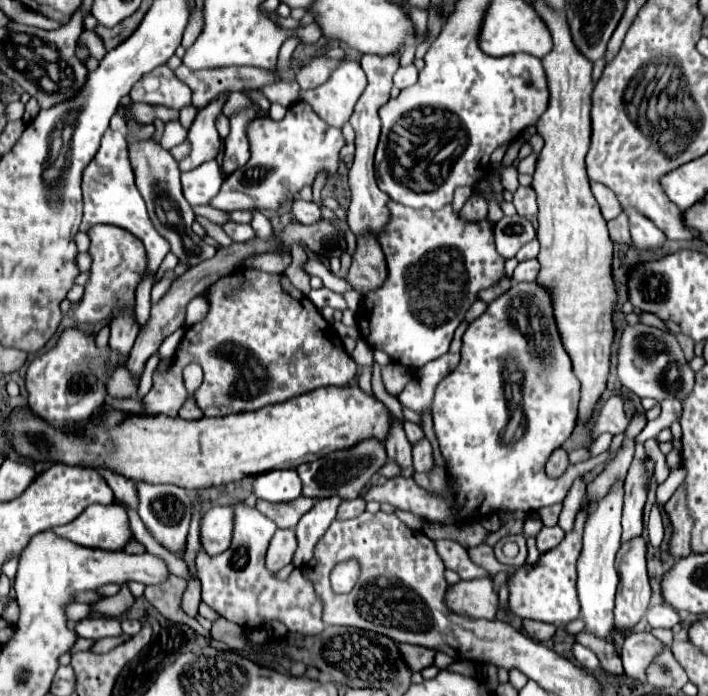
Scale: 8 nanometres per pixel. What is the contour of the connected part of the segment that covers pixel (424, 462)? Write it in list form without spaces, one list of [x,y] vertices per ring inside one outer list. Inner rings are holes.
[[[421,439],[419,443],[413,445],[413,465],[415,465],[415,471],[419,471],[419,473],[431,473],[433,471],[435,461],[433,461],[431,443],[427,439]]]

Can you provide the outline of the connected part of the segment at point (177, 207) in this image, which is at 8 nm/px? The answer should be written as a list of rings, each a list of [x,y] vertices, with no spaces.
[[[153,135],[149,139],[131,139],[127,149],[135,173],[135,185],[147,203],[147,211],[151,221],[155,223],[155,229],[169,241],[171,251],[179,257],[179,261],[187,261],[189,265],[197,265],[205,259],[211,259],[217,253],[217,249],[207,245],[201,237],[197,237],[191,231],[195,215],[191,211],[191,205],[185,201],[181,193],[181,181],[179,181],[181,173],[177,169],[177,161],[173,159],[173,155],[167,149],[163,149]]]

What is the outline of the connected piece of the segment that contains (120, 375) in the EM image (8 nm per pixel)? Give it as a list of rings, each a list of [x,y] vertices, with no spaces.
[[[126,367],[115,368],[107,380],[106,390],[113,397],[133,397],[138,392],[140,377],[135,377]]]

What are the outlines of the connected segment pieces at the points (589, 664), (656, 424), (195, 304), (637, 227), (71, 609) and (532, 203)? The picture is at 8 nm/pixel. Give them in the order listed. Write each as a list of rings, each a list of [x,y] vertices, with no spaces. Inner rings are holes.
[[[575,643],[575,645],[571,647],[571,653],[573,653],[573,657],[575,657],[583,667],[587,667],[587,669],[599,667],[599,659],[595,657],[595,653],[593,653],[591,649],[587,649],[587,647]]]
[[[665,399],[665,401],[661,401],[661,409],[663,409],[661,415],[655,421],[651,421],[647,429],[641,431],[641,435],[637,437],[639,441],[653,439],[661,429],[669,427],[675,419],[681,417],[681,403],[679,403],[679,399]]]
[[[197,295],[195,299],[191,299],[187,303],[187,311],[185,311],[185,323],[183,327],[191,327],[193,323],[201,321],[207,315],[207,301],[203,295]]]
[[[633,207],[625,209],[625,213],[629,217],[633,243],[639,249],[651,249],[651,247],[659,247],[665,243],[667,237],[663,235],[663,231],[659,231],[659,227],[655,227],[645,215],[639,215],[639,211],[635,211]]]
[[[75,602],[67,606],[66,613],[70,621],[78,622],[90,615],[91,607],[87,603]]]
[[[519,187],[513,195],[513,205],[519,215],[523,217],[533,217],[537,215],[537,201],[535,201],[535,191],[531,187]]]

